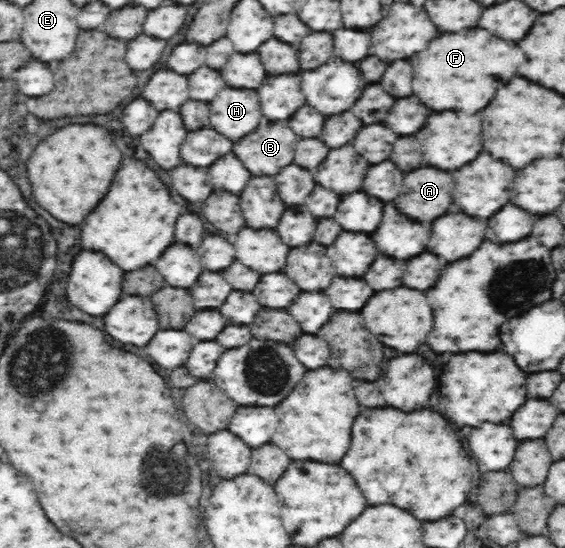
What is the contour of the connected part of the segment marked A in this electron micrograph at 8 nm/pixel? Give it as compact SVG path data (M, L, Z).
M434 167L416 169L404 177L404 185L408 191L394 199L400 213L418 221L434 221L448 211L454 187L448 171Z

